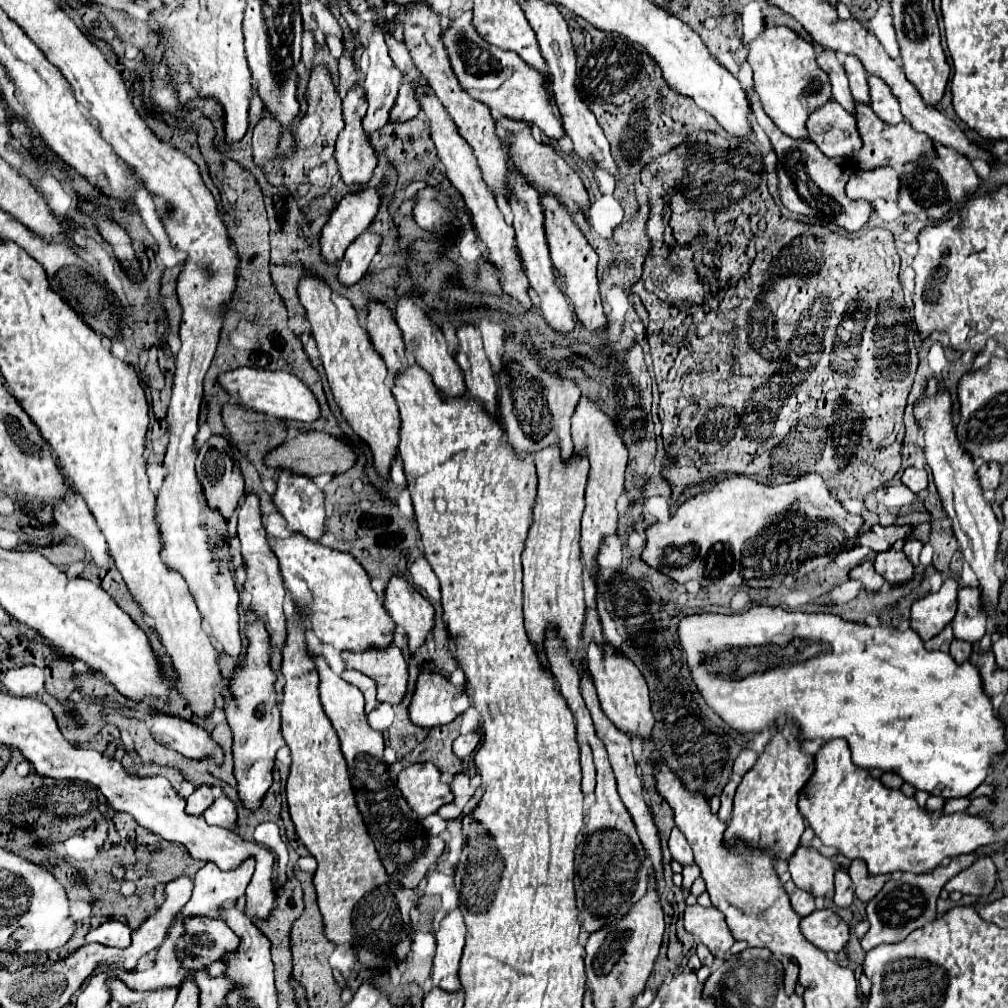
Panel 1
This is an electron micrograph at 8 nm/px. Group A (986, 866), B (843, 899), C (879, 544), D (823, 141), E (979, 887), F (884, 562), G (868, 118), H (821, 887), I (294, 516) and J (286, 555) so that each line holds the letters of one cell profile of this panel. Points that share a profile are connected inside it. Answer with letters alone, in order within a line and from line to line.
A E
B
C
D
F
G
H
I
J

